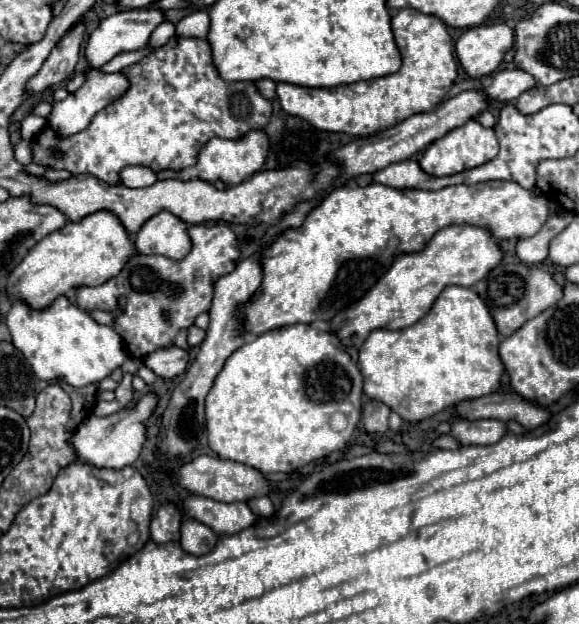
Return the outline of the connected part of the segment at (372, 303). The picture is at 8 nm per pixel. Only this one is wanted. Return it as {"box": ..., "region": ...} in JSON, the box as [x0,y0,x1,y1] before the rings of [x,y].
{"box":[331,225,505,347],"region":[[[451,225],[435,233],[435,237],[419,253],[399,255],[379,283],[349,309],[331,321],[331,329],[345,345],[361,347],[373,329],[403,329],[427,315],[439,293],[449,285],[473,287],[503,261],[505,251],[499,239],[477,225]]]}

